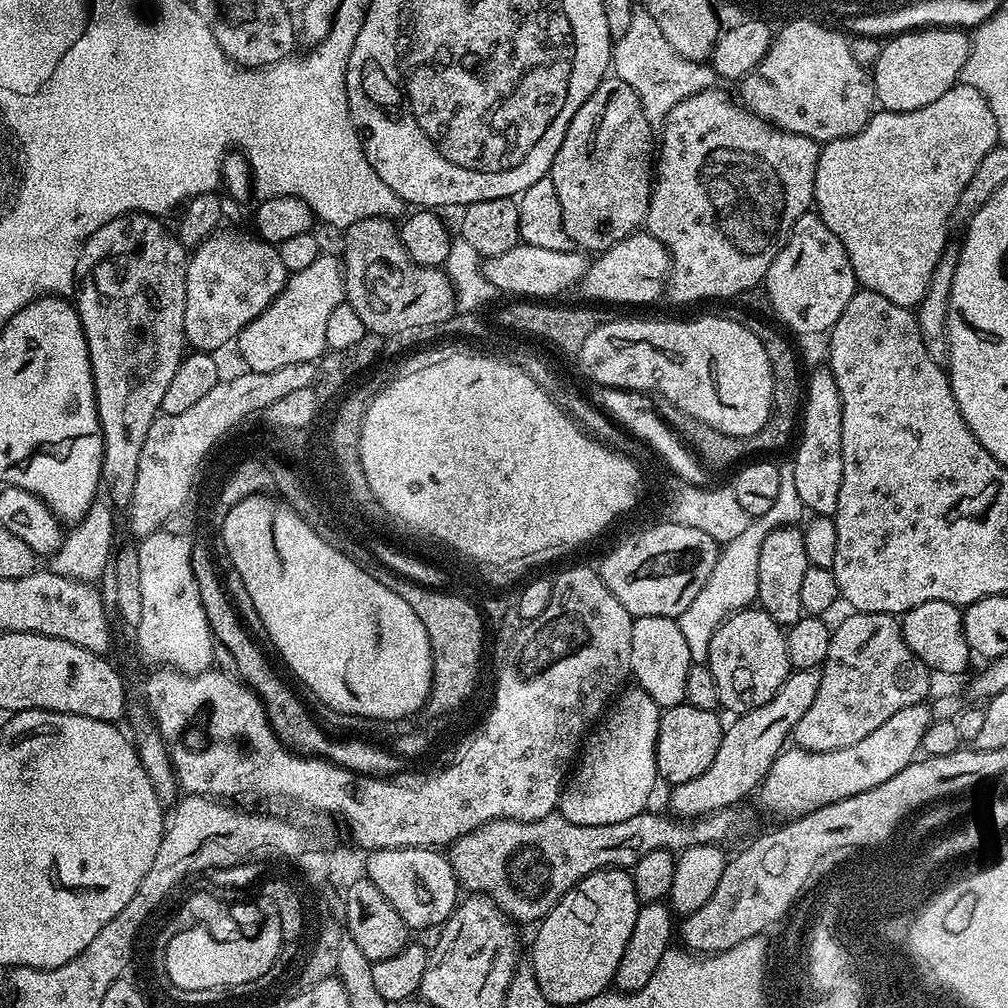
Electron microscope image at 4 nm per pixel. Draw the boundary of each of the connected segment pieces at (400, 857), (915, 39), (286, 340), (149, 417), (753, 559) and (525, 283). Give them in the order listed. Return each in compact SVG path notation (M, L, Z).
M377 848L367 855L366 879L386 896L386 902L398 910L409 929L435 929L456 911L456 875L443 851L435 848Z
M923 27L893 35L887 43L880 49L878 62L870 69L879 107L886 112L918 110L942 98L960 80L972 49L969 33L959 27Z
M322 254L311 266L306 266L306 270L291 273L274 302L240 331L234 348L244 359L243 367L249 372L265 372L298 362L319 361L328 348L326 325L330 310L343 303L344 270L341 261Z
M127 212L114 218L90 234L76 267L78 291L74 303L86 334L96 387L96 405L104 434L104 461L100 474L106 492L108 488L107 499L120 510L127 509L132 501L142 442L146 442L146 433L161 415L166 386L170 386L174 370L178 370L180 361L186 355L184 315L190 252L184 248L175 231L164 229L164 223L163 219L149 216L146 212Z
M791 462L781 463L778 467L778 498L774 498L774 506L766 510L766 514L752 518L746 530L738 538L725 543L719 549L714 570L710 578L706 578L706 586L698 590L694 602L686 606L679 616L682 635L686 637L686 647L690 650L693 664L707 664L710 654L710 638L722 626L726 618L735 612L749 607L756 600L758 590L758 554L762 554L762 542L766 542L766 534L776 528L791 528L799 525L800 519L806 516L802 498L798 498L798 489L794 487L794 466Z
M521 242L503 254L487 257L483 261L482 271L486 282L496 286L500 294L509 292L512 298L556 298L559 292L567 288L575 289L579 285L589 263L589 257L580 250L542 250L542 246Z

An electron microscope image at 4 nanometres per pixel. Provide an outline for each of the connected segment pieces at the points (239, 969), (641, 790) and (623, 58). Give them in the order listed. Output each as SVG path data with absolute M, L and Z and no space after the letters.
M265 923L262 928L257 936L248 936L245 940L233 938L220 941L204 926L195 926L174 934L165 950L165 970L170 982L182 990L202 991L252 982L261 977L275 962L282 943L273 923Z
M635 686L625 687L615 697L614 703L603 713L602 719L587 733L586 739L583 741L582 751L579 753L578 759L575 761L574 767L571 769L570 775L567 777L566 783L560 793L559 815L564 816L567 820L574 822L578 826L606 826L610 822L623 822L626 818L634 818L634 814L645 811L649 807L648 799L651 798L656 784L658 785L656 742L661 711L661 708L654 702L654 698L650 698L650 694L646 694L646 690Z
M647 9L630 20L627 32L613 45L613 73L639 94L644 113L653 124L661 123L670 110L687 97L713 88L718 77L709 63L683 58L664 39L658 22Z

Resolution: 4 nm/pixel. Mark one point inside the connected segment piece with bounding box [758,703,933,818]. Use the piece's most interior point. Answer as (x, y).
(800, 781)

